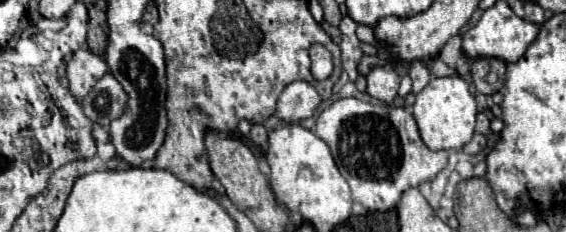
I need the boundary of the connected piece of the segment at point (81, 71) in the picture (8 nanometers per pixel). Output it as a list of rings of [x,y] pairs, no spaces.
[[[79,49],[73,59],[67,65],[67,79],[69,79],[69,93],[77,99],[77,103],[81,103],[81,99],[93,89],[93,85],[107,73],[107,65],[99,55],[93,55],[89,49]]]

